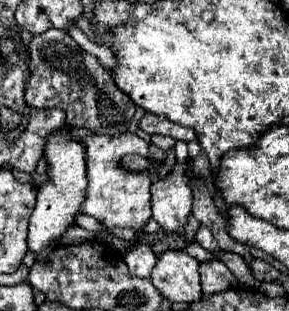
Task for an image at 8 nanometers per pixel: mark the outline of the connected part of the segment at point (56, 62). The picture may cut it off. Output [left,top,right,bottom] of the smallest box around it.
[24,29,136,135]

